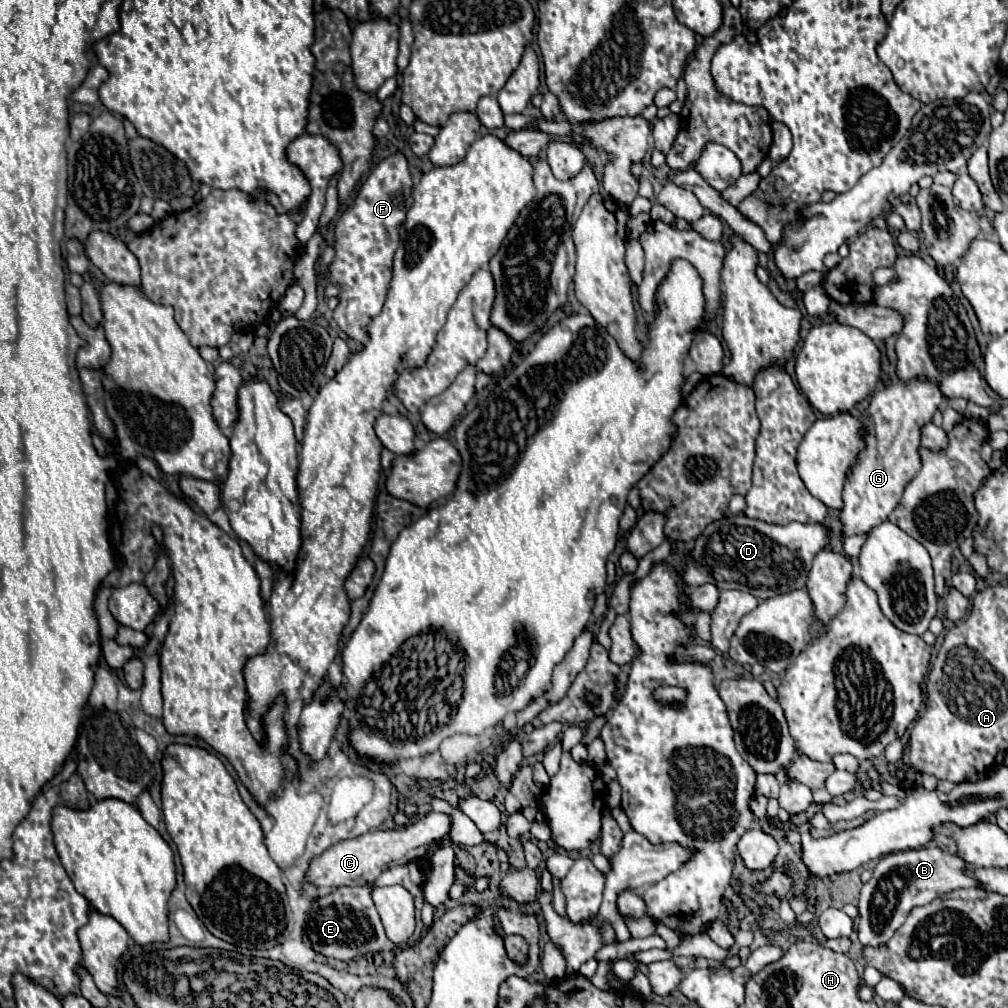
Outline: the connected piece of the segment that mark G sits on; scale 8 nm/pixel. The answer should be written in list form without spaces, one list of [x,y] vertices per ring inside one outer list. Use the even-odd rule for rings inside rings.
[[[894,377],[888,389],[874,393],[864,415],[864,423],[870,429],[868,449],[860,455],[858,465],[850,469],[844,487],[844,507],[840,511],[840,519],[846,537],[868,533],[878,527],[900,503],[904,487],[920,469],[920,427],[932,419],[932,413],[938,409],[942,399],[944,395],[940,387],[926,377],[912,377],[906,381]]]

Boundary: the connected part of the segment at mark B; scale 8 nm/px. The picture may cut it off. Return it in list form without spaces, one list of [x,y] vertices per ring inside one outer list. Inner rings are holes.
[[[938,847],[908,849],[884,855],[872,873],[872,879],[864,883],[860,891],[858,939],[864,947],[882,947],[906,921],[912,907],[926,905],[952,889],[976,885],[978,883],[974,879],[968,879],[968,875],[964,875],[964,861],[958,855],[944,853]]]

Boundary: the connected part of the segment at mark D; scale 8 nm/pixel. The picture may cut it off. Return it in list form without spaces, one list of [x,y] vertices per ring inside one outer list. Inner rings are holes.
[[[744,513],[712,521],[696,539],[682,577],[686,585],[714,583],[718,589],[740,589],[770,599],[796,589],[804,589],[812,559],[830,543],[822,523],[770,525],[750,519]]]

